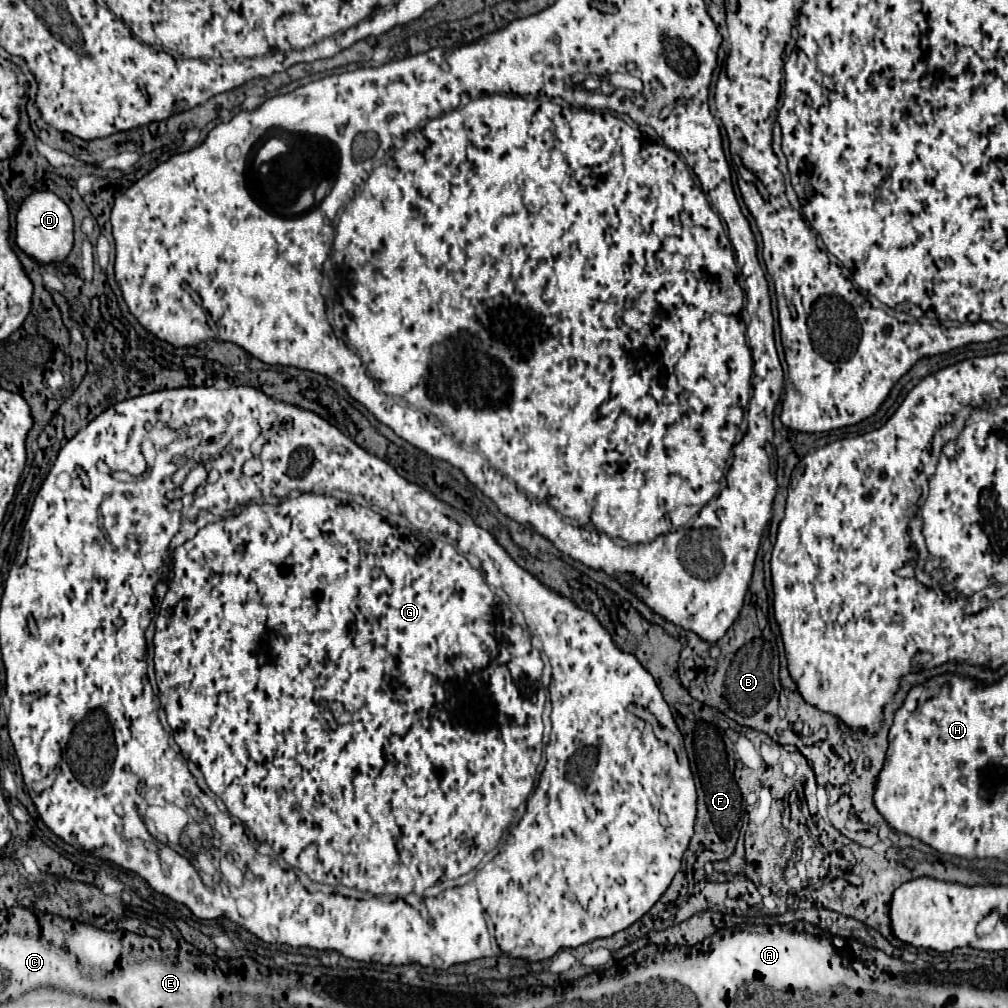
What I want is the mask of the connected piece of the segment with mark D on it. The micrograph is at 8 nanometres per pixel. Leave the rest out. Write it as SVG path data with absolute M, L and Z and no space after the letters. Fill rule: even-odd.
M43 191L43 198L25 199L17 213L17 244L21 250L43 264L67 258L73 248L73 216L67 204L49 191Z

